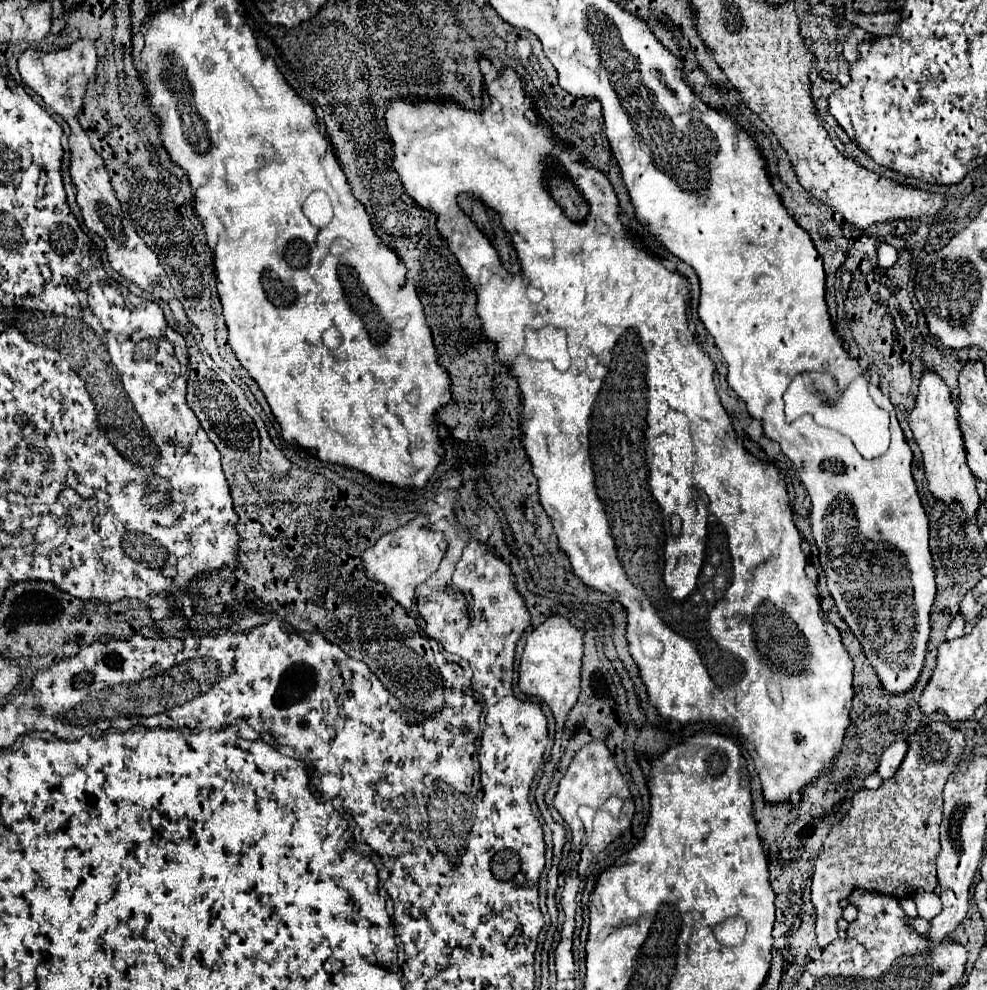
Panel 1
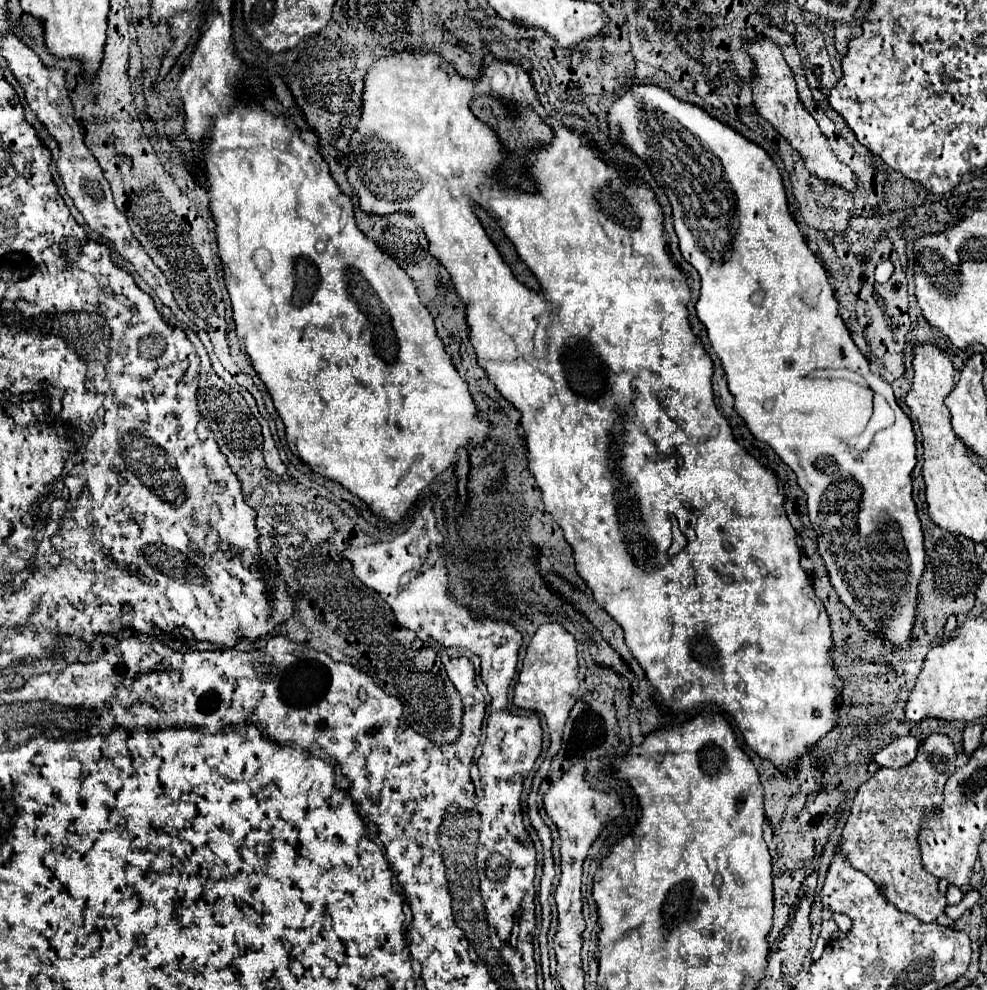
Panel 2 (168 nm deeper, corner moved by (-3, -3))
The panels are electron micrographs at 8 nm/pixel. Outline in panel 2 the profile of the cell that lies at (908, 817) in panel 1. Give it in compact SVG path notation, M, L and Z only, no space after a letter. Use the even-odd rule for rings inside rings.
M928 737L920 745L914 763L902 769L880 769L860 785L838 843L838 849L844 851L854 869L884 887L886 899L890 899L898 911L912 913L924 923L936 921L948 903L946 895L938 891L938 879L922 867L916 837L924 813L944 799L944 785L956 771L954 759L956 751L950 737Z

